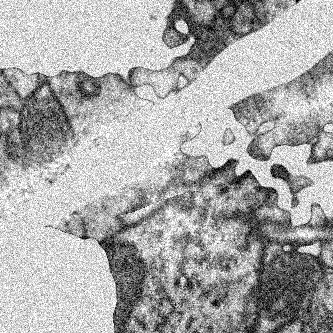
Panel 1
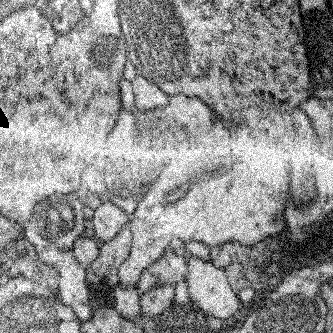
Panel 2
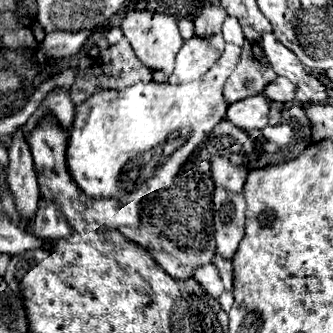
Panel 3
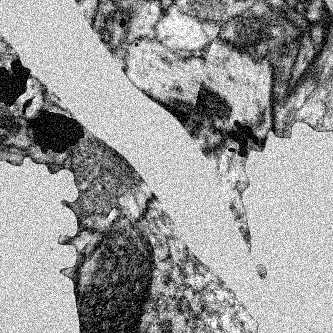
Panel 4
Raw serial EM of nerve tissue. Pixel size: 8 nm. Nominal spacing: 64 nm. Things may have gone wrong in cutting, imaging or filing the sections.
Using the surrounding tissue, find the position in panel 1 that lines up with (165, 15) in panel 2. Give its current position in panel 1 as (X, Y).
(124, 300)

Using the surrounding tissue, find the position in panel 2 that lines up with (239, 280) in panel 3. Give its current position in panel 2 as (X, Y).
(116, 94)

